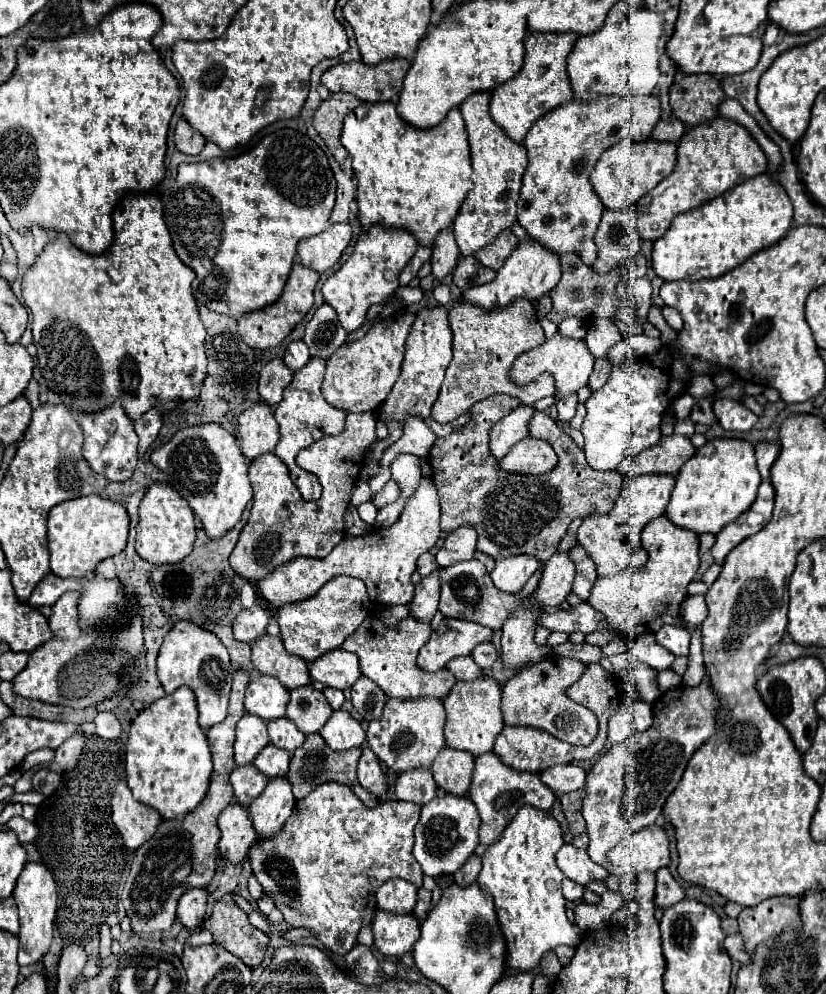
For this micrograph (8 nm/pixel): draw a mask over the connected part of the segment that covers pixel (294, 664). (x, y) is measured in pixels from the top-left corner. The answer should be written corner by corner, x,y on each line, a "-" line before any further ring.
261,636
253,642
253,666
265,674
277,678
287,690
307,686
311,682
307,662
285,652
279,636

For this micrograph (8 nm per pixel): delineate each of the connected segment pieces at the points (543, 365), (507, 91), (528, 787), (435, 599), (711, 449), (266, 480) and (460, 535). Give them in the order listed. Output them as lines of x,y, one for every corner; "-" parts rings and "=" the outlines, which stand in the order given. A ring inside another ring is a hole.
555,334
543,346
535,348
535,350
529,350
523,356
519,356
515,360
515,364
511,366
509,378
511,378
513,384
525,386
527,382
533,382
539,374
549,372
555,378
555,398
561,400
561,398
565,398
569,394
577,394
577,390
587,384
589,374
593,370
593,364
595,364
595,358
587,350
583,340
571,340
571,338
563,338
561,334
=
573,32
529,34
525,38
523,68
517,72
515,78
507,80
505,84
501,84
491,92
491,116
505,130
505,134
511,136
511,140
517,140
517,144
523,144
525,134
529,132
535,120
539,120
553,108
573,100
567,76
567,56
573,50
575,40
577,36
=
487,752
485,756
475,758
475,772
473,772
473,782
469,788
469,798
473,800
473,804
477,806
477,812
481,816
481,828
479,828
479,840
483,844
495,844
503,830
507,828
507,824
515,818
515,814
523,808
523,806
533,806
541,812
549,812
555,804
555,794
551,792
551,788
547,788
539,774
531,774
531,772
517,772
509,766
505,766
493,752
=
435,570
431,576
423,578
415,586
415,596
409,604
409,616
415,616
415,620
431,622
431,618
437,612
439,604
439,570
=
723,438
701,446
695,456
683,464
675,480
675,490
665,516
675,526
695,534
719,534
727,524
735,522
747,508
751,508
757,498
761,476
755,464
753,446
745,440
=
371,412
365,414
347,414
345,420
345,430
337,436
327,436
315,444
311,444
309,448
301,450
299,454
299,466
305,468
311,474
319,474
319,484
321,484
321,500
315,502
307,502
301,498
299,490
295,488
295,484
291,482
289,474
287,474
287,466
275,456
275,454
263,454
259,456
255,462
249,464
249,480
253,486
253,508
251,508
251,518
245,524
239,542
229,558
231,568
243,578
249,580
251,584
259,582
261,578
265,578
269,572
273,572
277,566
297,558
297,556
309,556
309,558
325,558
335,544
339,544
339,540
343,540
345,536
345,512
351,500
351,490
359,478
361,466
363,466
363,458
365,458
365,450
371,446
371,442
375,442
375,416
-
253,526
259,526
259,532
253,532
=
473,526
457,528
455,532
451,532
445,538
445,544
435,554
437,564
441,568
445,568
445,566
451,566
451,564
461,562
461,560
473,560
475,544
477,544
477,532

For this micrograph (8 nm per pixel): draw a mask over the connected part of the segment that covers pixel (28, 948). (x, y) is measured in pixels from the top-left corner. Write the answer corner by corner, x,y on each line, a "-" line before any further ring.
29,862
17,878
13,898
17,902
19,920
21,920
19,964
29,966
29,964
39,962
47,954
51,940
53,940
53,928
55,928
55,918
57,918
57,882
55,882
53,872
41,862

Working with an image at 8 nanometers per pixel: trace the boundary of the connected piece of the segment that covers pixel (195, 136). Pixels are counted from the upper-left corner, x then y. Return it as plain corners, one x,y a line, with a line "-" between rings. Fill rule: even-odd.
181,118
175,130
175,146
183,154
197,156
205,146
205,138
197,130
193,130
185,118

